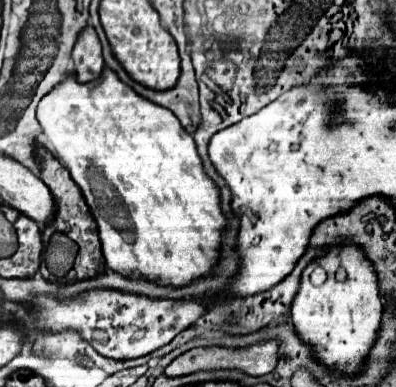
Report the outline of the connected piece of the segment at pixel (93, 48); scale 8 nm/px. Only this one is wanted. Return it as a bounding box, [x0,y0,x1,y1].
[73,24,103,82]

